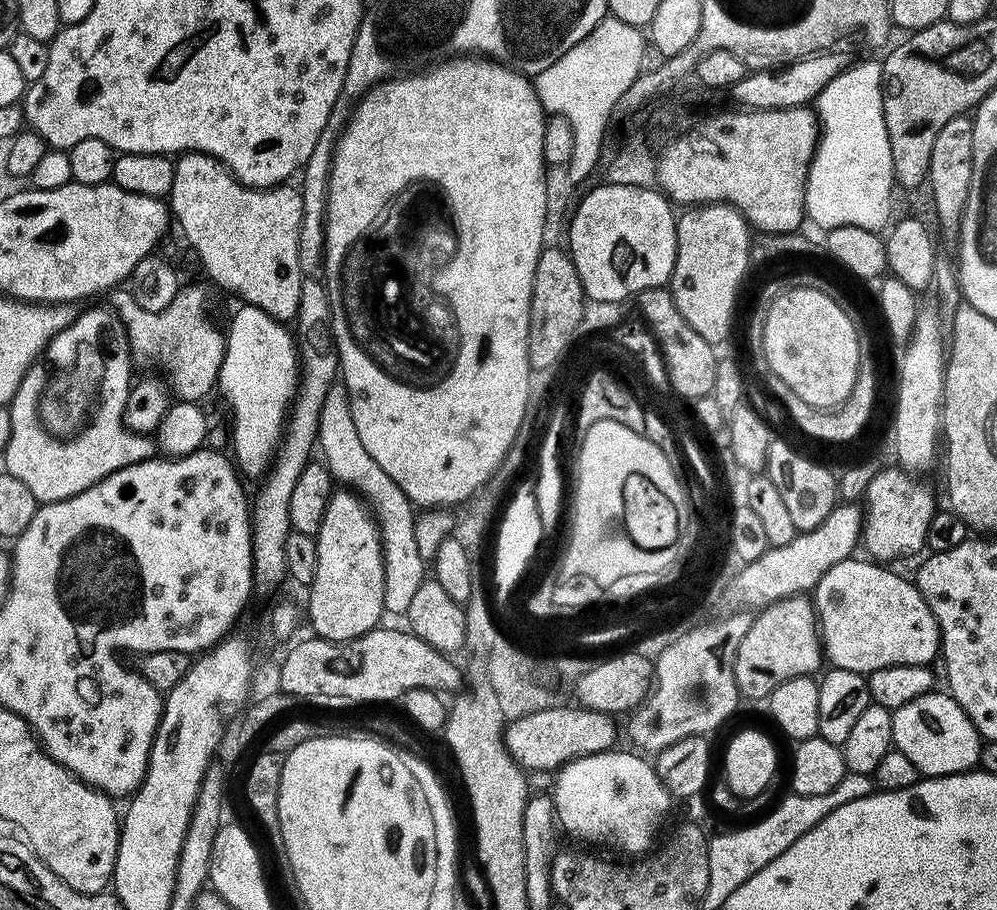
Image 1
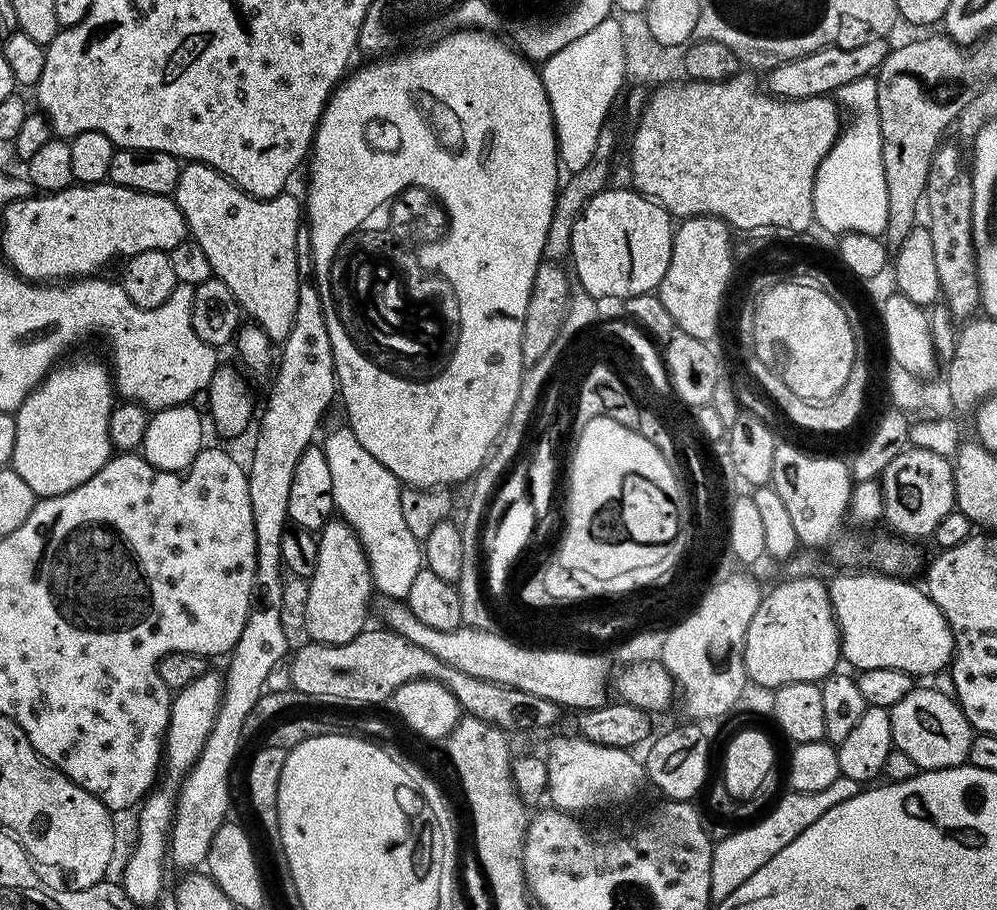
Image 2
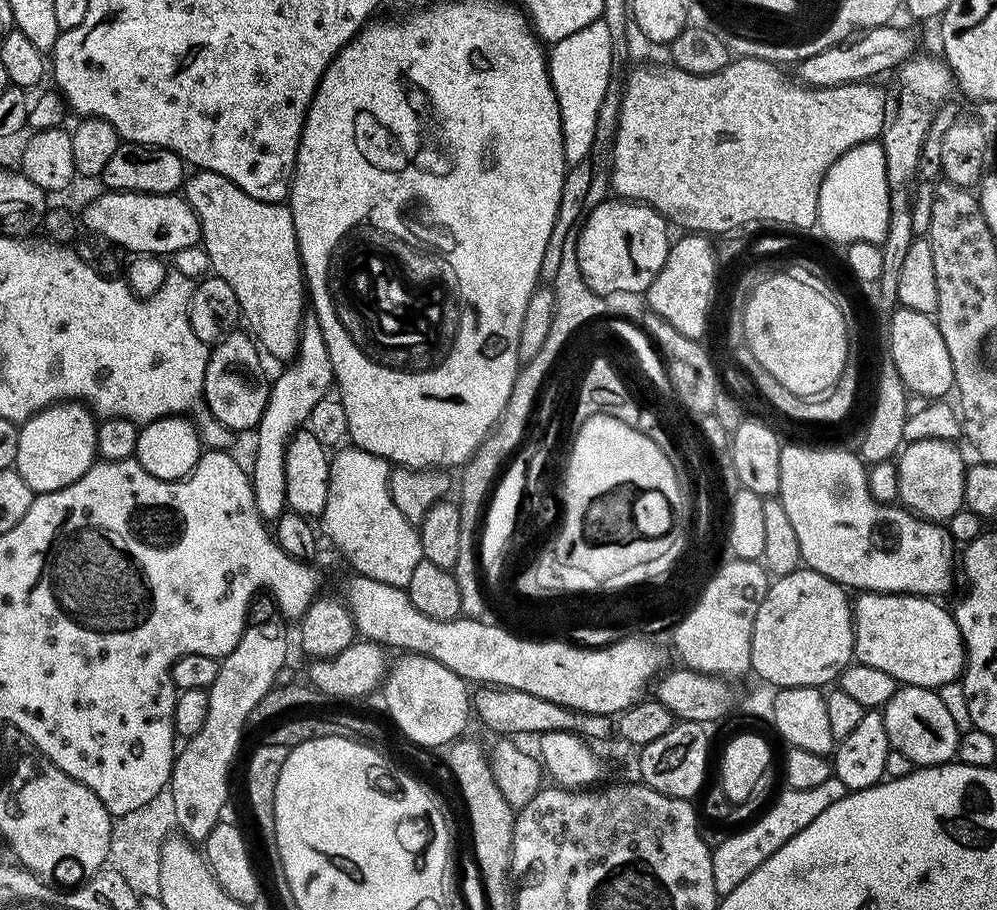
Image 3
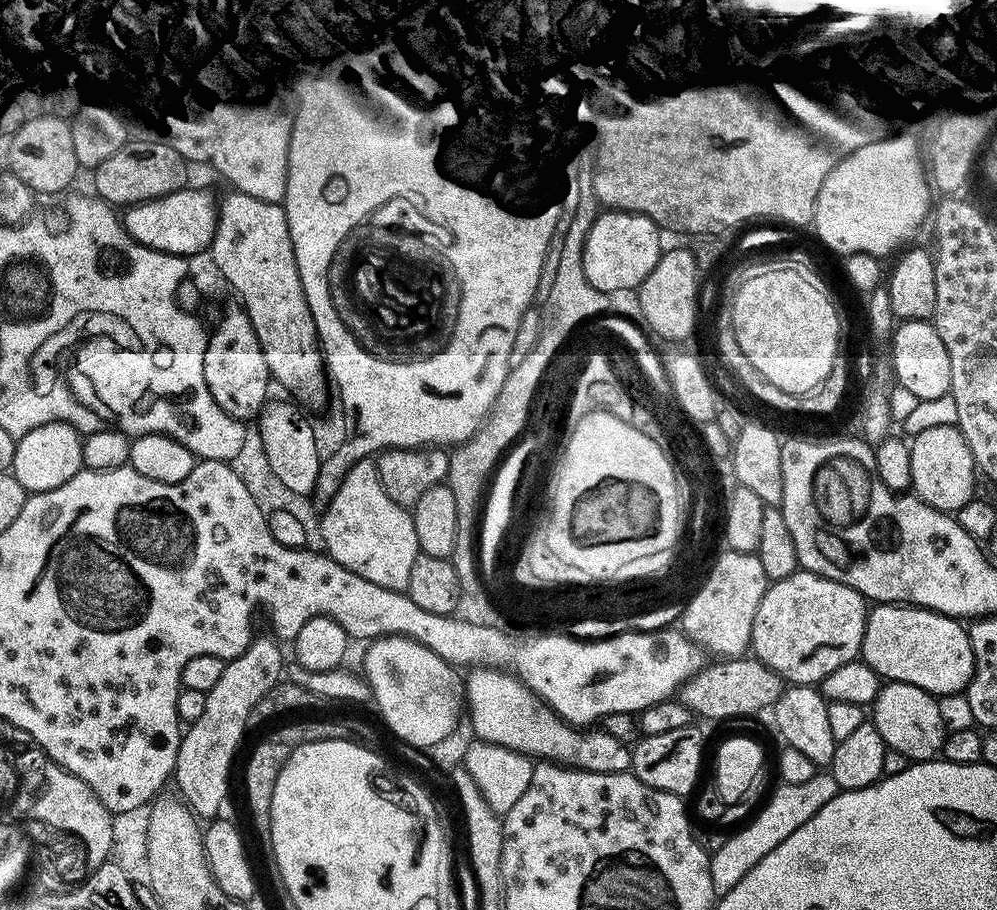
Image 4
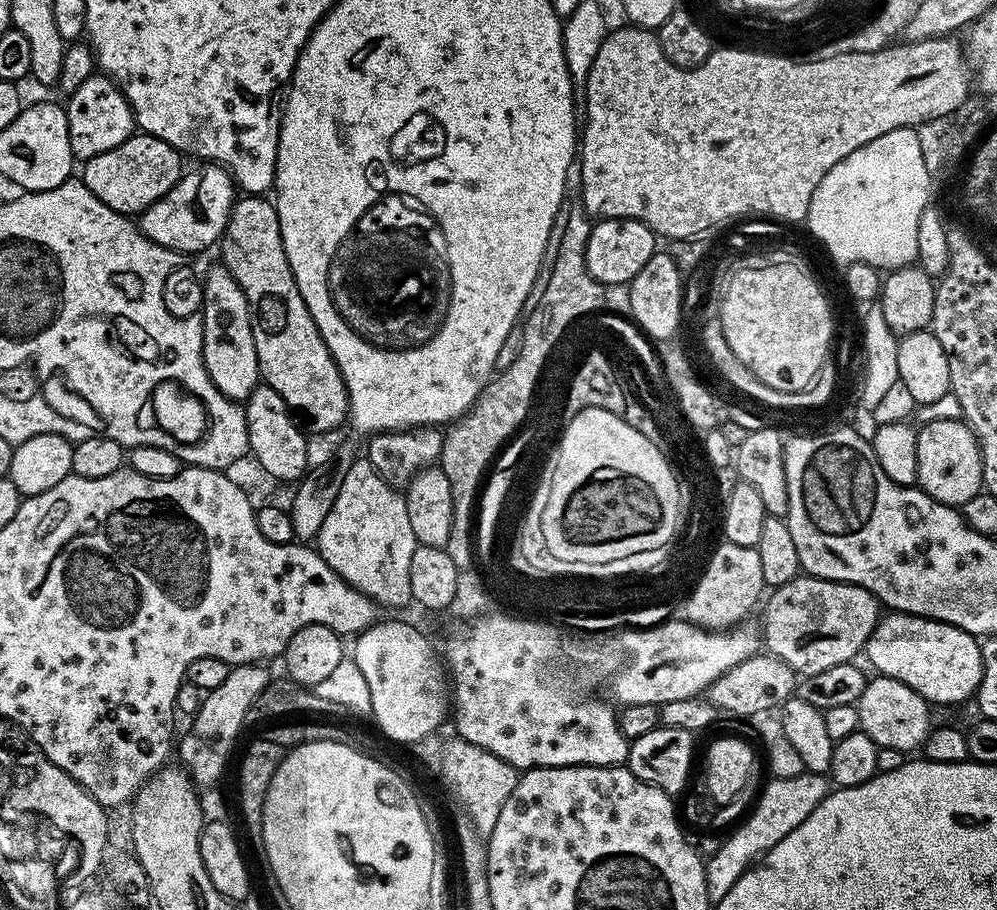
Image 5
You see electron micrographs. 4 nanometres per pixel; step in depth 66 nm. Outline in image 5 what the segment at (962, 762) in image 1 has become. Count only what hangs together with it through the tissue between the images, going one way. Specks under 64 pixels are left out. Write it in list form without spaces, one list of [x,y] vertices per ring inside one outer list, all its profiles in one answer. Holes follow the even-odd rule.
[[[879,674],[873,675],[862,690],[862,698],[858,698],[855,705],[858,714],[859,731],[864,732],[880,748],[889,747],[912,754],[915,750],[923,749],[932,732],[933,709],[927,700],[924,700],[906,682],[898,682],[898,678],[890,678]]]

